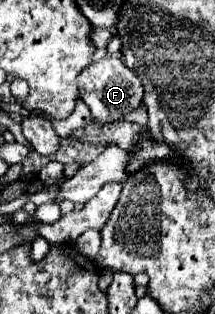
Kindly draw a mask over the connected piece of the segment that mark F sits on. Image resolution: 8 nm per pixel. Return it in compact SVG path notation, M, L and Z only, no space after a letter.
M107 56L99 62L93 62L79 74L77 80L79 80L79 96L89 106L93 120L99 124L111 124L111 122L125 120L125 116L129 112L133 112L141 106L141 100L143 100L141 80L133 70L129 70L123 64L121 58Z

